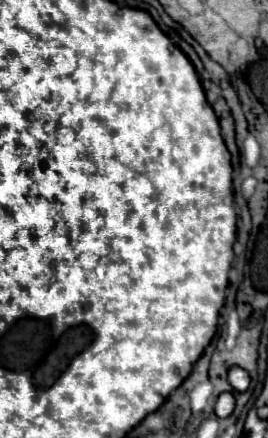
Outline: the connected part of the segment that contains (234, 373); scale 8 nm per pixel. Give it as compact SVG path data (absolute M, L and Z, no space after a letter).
M234 366L234 368L228 370L228 382L232 384L232 388L234 388L236 392L244 392L244 390L248 388L248 384L250 384L250 376L248 376L246 370Z

